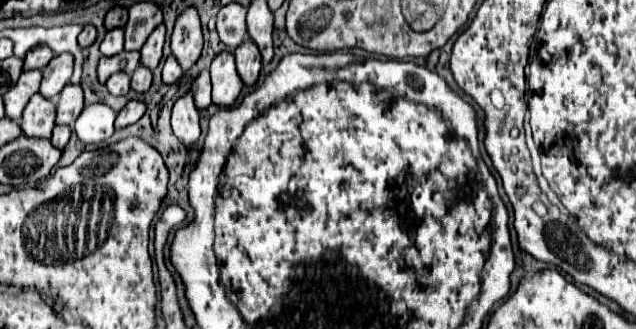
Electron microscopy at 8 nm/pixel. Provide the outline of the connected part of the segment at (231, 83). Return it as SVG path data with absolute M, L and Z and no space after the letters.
M220 52L210 64L212 74L212 102L218 106L232 106L244 88L242 78L238 76L234 54Z

